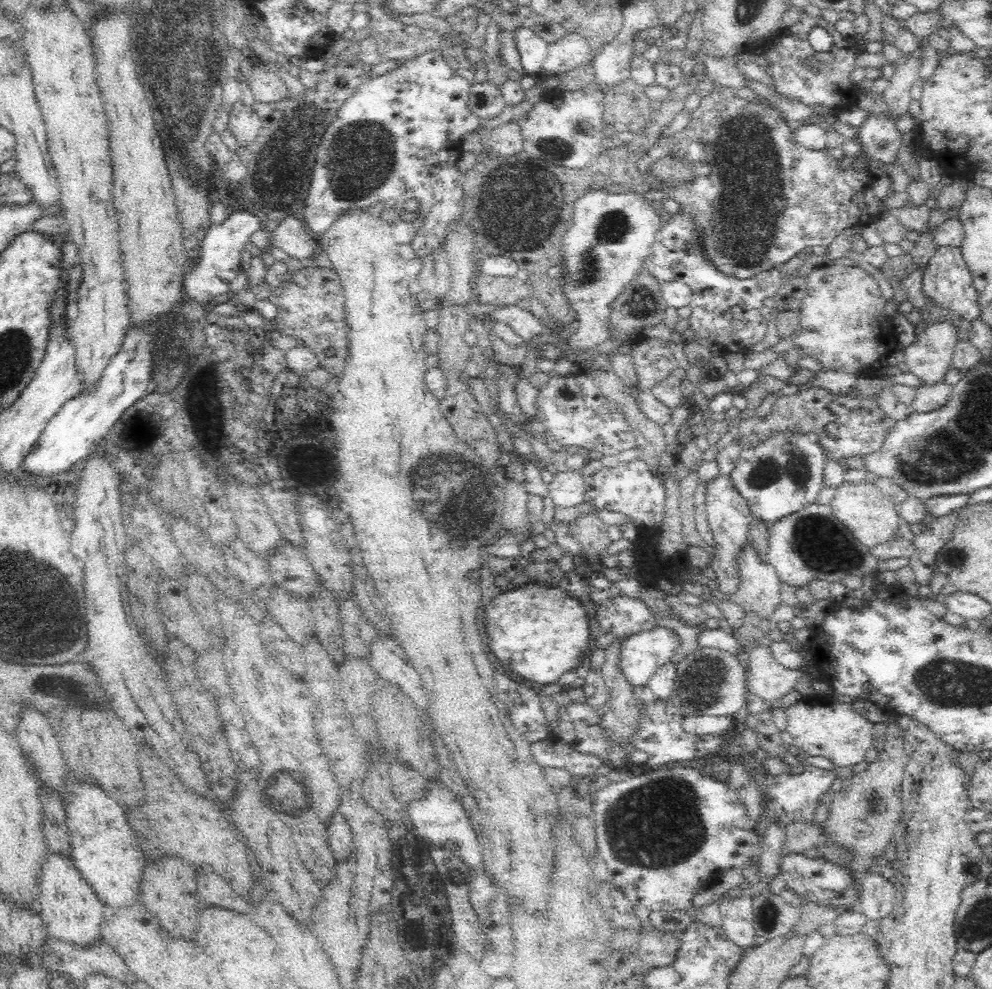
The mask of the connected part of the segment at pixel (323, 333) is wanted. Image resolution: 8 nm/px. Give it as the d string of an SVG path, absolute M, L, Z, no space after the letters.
M317 265L302 267L288 276L292 282L284 281L282 286L273 288L267 297L277 306L277 316L270 326L276 335L292 336L298 346L309 348L332 376L341 378L348 355L346 344L350 327L345 321L345 296L342 279L334 269Z

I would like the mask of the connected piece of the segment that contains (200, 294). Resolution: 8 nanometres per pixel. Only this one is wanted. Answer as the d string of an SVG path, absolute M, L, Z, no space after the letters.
M238 211L230 215L222 224L213 224L208 228L206 236L200 242L200 258L196 261L192 270L184 274L183 288L186 299L192 299L196 303L209 303L212 299L226 298L230 294L230 283L241 272L240 256L250 236L263 225L258 216L247 211Z

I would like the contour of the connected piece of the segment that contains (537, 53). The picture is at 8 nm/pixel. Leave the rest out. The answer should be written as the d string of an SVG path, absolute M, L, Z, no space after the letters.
M518 27L513 31L513 34L524 72L542 75L543 64L549 47L548 43L530 28Z

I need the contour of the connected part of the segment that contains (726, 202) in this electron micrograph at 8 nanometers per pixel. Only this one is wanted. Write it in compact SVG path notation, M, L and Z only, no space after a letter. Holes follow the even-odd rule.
M715 86L708 95L701 98L701 103L697 109L694 109L690 113L691 117L689 118L689 122L683 130L670 136L661 137L660 140L650 147L640 160L638 160L638 171L640 174L643 174L656 160L660 160L660 158L665 158L666 156L675 156L676 158L691 163L706 161L706 163L714 166L714 172L716 172L716 176L718 176L720 182L722 182L722 194L718 196L718 202L714 204L714 208L712 208L712 196L700 196L700 192L674 192L674 201L678 202L680 205L680 213L684 213L684 215L688 215L694 219L696 227L700 229L699 240L702 240L705 257L718 268L720 272L731 277L738 277L740 280L751 279L756 276L756 274L760 274L760 272L778 267L804 249L809 249L812 246L828 247L836 236L839 236L846 228L861 225L865 222L862 215L864 211L863 195L867 190L873 189L875 176L869 170L856 172L852 165L841 172L839 168L837 168L839 161L832 156L829 148L827 150L808 150L806 147L802 146L802 144L796 140L795 131L792 129L790 123L786 121L786 118L780 115L780 111L767 99L763 102L748 101L736 96L735 90L732 90L730 87ZM768 212L772 212L772 214L776 214L776 216L772 216L772 218L766 220Z

